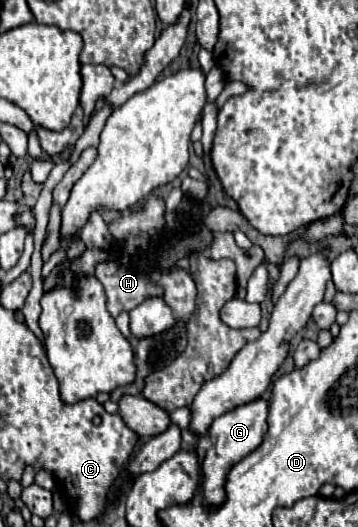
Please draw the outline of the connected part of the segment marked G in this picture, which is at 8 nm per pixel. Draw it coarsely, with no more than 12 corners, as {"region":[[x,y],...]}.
{"region":[[269,401],[217,417],[201,463],[203,505],[223,505],[231,465],[261,445]]}

